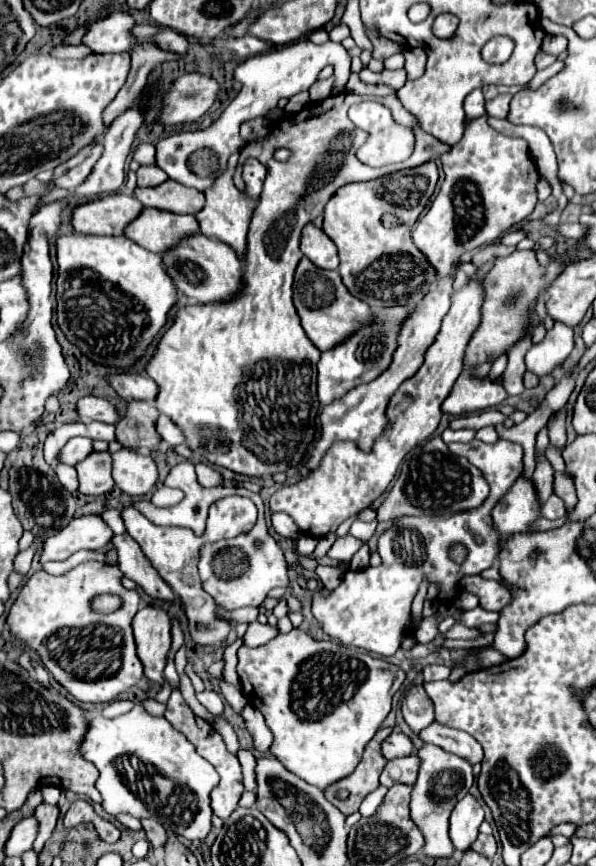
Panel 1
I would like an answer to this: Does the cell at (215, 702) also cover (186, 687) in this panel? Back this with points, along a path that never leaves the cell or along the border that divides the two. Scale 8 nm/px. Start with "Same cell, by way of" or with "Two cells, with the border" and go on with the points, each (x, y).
Two cells, with the border (197, 693), (195, 697), (198, 699), (198, 702), (200, 702), (200, 704), (209, 713), (212, 713), (214, 715), (214, 718)

